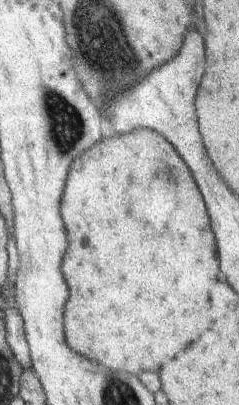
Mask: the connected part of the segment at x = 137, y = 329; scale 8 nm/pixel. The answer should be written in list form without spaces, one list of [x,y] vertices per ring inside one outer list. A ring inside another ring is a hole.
[[[138,130],[128,136],[116,136],[112,140],[104,138],[94,148],[84,150],[70,165],[61,198],[60,214],[68,236],[68,246],[61,264],[62,276],[70,292],[63,310],[64,338],[68,348],[112,372],[120,370],[138,376],[144,370],[158,370],[160,364],[168,364],[172,356],[178,356],[180,352],[184,352],[184,348],[192,346],[192,340],[196,342],[196,336],[204,332],[204,324],[212,324],[212,320],[208,320],[208,308],[200,308],[200,304],[208,304],[210,284],[216,282],[216,240],[210,228],[202,194],[198,192],[188,166],[172,148],[172,144],[168,144],[160,134],[152,130]]]

